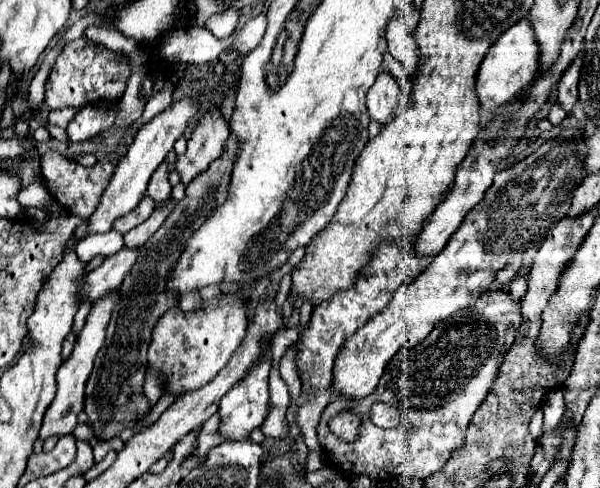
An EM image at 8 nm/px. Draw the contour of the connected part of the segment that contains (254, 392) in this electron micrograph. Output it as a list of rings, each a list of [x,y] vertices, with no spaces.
[[[271,357],[261,359],[251,373],[237,383],[223,399],[219,405],[219,415],[221,415],[221,423],[219,423],[219,433],[227,439],[227,441],[245,441],[249,437],[249,433],[257,427],[261,427],[261,423],[265,421],[265,417],[269,415],[271,409],[271,397],[269,397],[269,371],[271,371]]]

